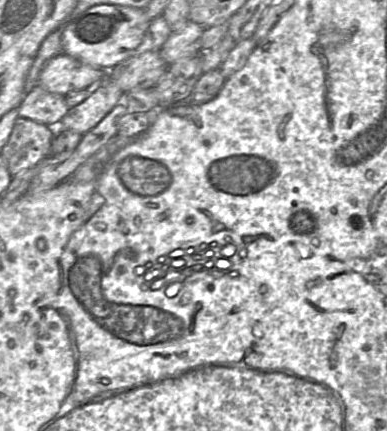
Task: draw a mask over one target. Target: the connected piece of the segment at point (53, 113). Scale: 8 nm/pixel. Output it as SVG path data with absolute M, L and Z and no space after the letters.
M37 85L19 106L19 116L57 128L68 113L65 95L51 93Z

